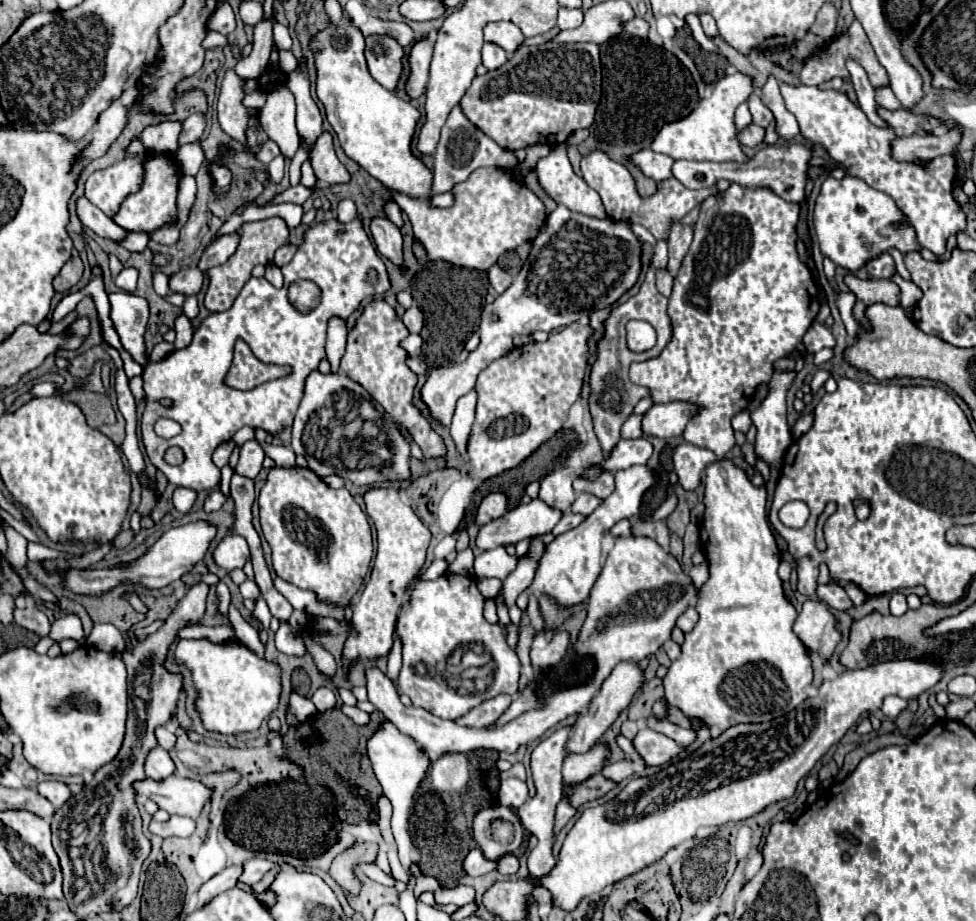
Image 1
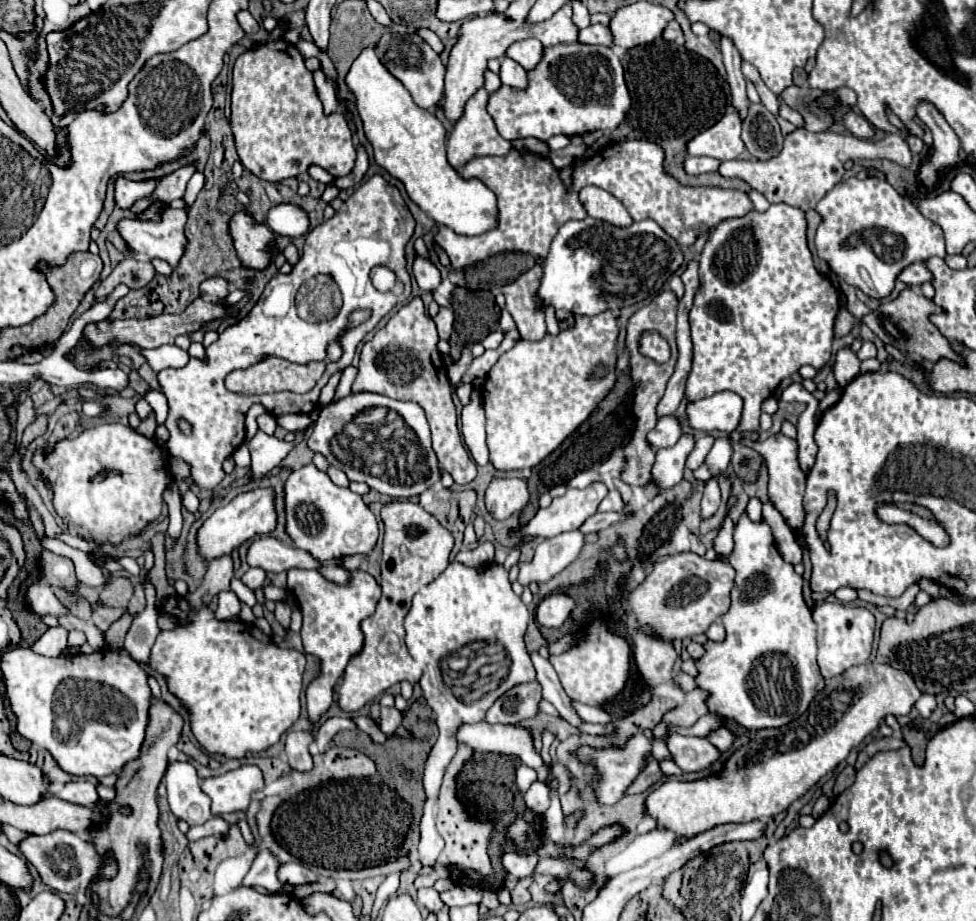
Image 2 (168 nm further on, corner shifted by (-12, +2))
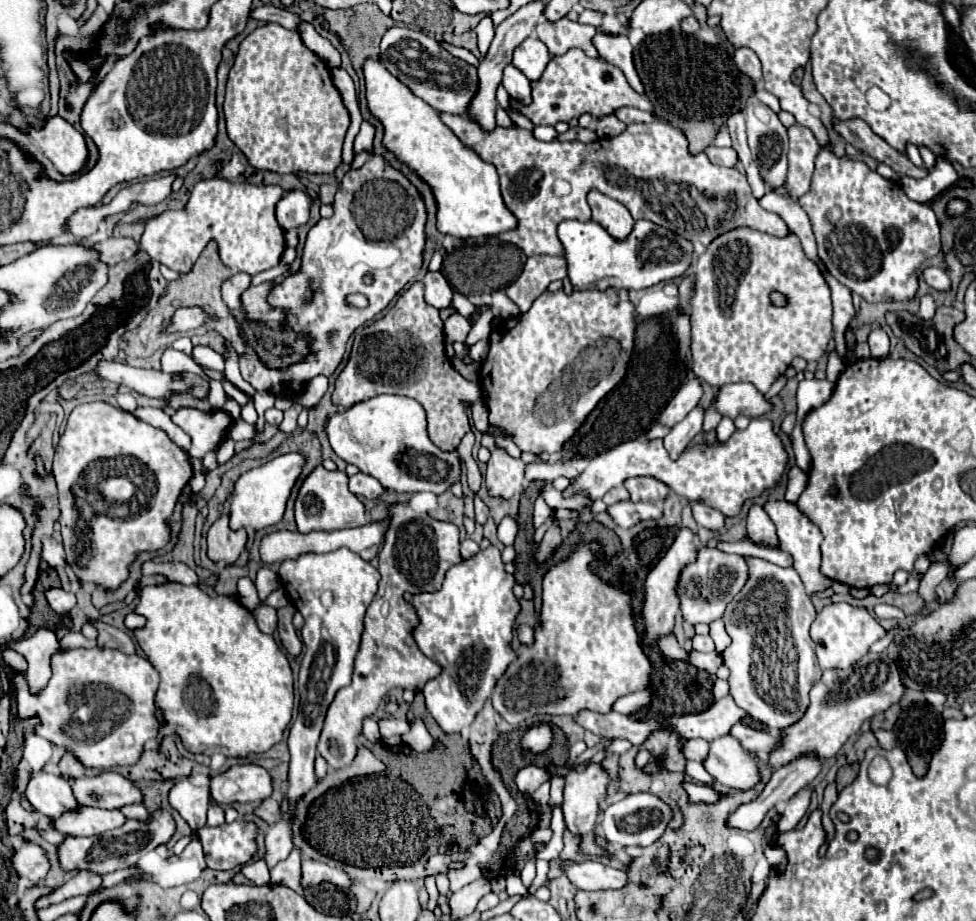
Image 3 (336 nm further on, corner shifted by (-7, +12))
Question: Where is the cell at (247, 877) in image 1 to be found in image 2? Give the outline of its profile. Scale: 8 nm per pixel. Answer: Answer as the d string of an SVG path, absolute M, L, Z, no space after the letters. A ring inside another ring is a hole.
M286 863L280 867L278 871L278 879L282 883L290 883L290 885L306 885L306 883L316 883L318 879L312 877L312 873L296 863Z

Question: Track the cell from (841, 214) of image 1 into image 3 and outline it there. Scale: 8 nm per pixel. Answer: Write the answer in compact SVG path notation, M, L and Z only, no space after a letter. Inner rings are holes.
M831 151L819 153L815 161L811 191L799 199L799 205L803 205L805 213L811 219L819 257L825 263L827 271L869 303L911 299L917 293L915 273L921 271L929 257L935 257L941 251L939 223L933 209L925 203L909 199L897 181L883 179L863 161L853 161L847 157L839 159Z

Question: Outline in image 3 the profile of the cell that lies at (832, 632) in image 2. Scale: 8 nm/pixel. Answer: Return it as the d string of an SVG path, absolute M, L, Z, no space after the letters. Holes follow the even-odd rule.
M829 603L829 605L825 605L821 609L821 613L817 613L817 619L811 625L811 637L817 645L817 655L819 655L821 669L829 669L829 667L845 669L847 665L853 665L883 635L885 635L885 631L875 621L875 617L869 613L869 609L855 607L855 605L849 605L849 603Z

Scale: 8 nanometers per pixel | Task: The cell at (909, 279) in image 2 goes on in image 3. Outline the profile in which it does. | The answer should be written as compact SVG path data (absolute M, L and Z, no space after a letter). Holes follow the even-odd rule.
M925 267L921 275L923 275L927 285L931 285L931 287L935 287L939 291L947 291L949 285L951 285L949 275L943 269L939 269L939 267Z

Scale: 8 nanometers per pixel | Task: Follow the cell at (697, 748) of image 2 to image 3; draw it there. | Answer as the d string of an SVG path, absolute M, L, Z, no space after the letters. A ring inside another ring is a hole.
M731 735L709 741L709 757L703 767L715 781L731 789L749 789L759 781L755 759Z

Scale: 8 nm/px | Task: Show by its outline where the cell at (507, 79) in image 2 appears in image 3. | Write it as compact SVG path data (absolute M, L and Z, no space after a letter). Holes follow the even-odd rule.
M509 63L503 71L503 87L507 89L507 93L511 97L515 97L517 101L531 101L531 87L529 87L529 79L513 65Z

